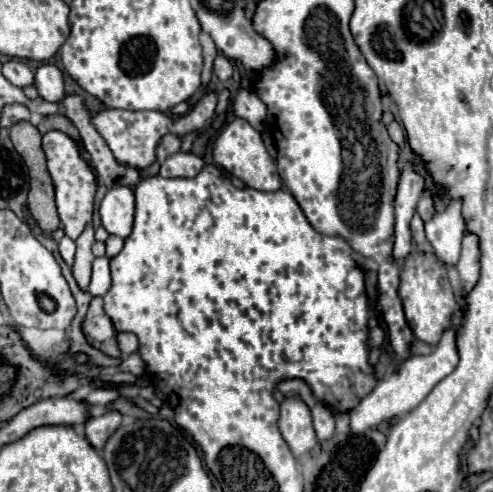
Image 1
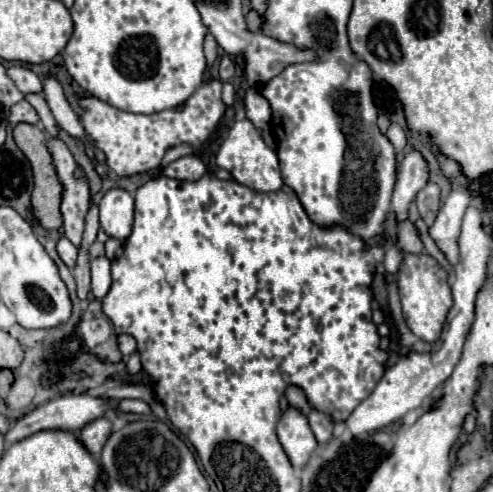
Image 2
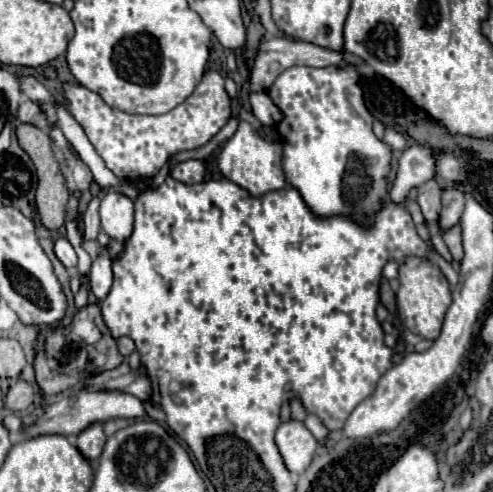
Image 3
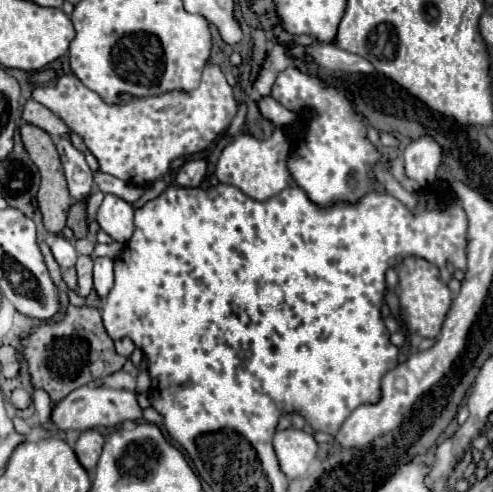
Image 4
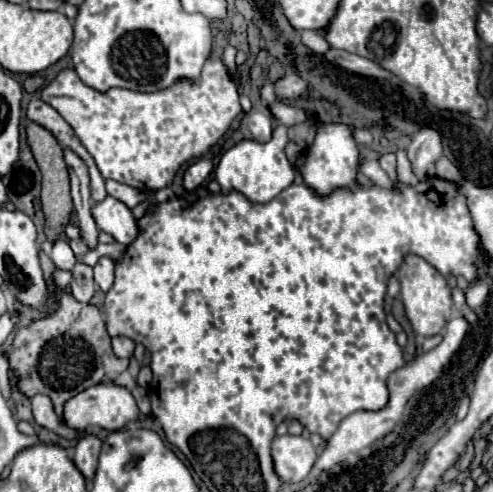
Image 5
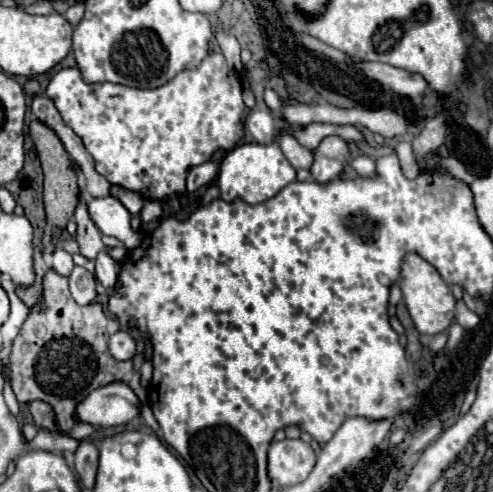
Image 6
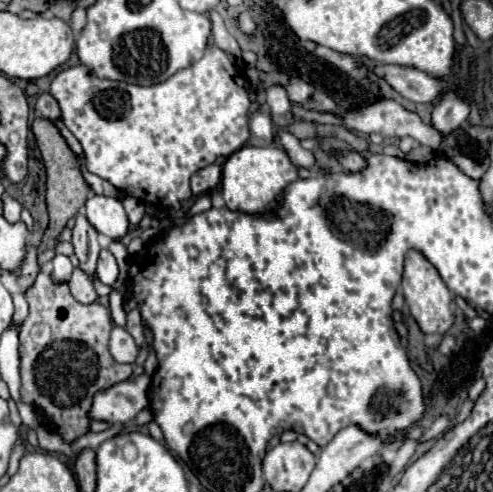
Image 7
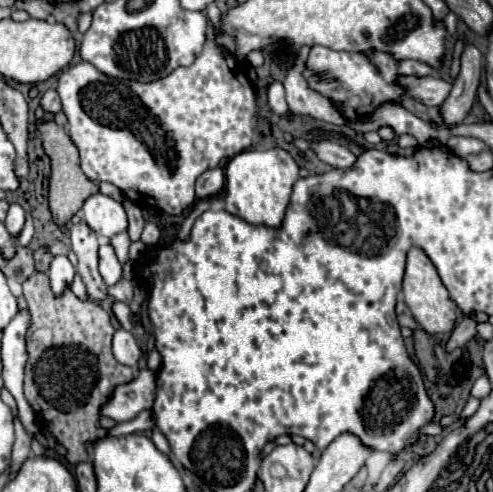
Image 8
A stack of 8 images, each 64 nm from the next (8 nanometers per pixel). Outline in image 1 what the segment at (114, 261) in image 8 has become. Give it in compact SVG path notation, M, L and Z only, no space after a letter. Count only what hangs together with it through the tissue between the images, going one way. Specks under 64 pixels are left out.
M96 258L92 264L92 282L90 282L90 294L92 296L104 296L110 288L110 266L108 258Z

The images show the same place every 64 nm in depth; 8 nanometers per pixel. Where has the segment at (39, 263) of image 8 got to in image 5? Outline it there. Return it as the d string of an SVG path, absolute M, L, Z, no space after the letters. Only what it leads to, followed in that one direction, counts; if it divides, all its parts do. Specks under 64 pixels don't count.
M30 122L26 126L26 134L28 134L28 144L32 148L32 154L40 166L40 172L42 172L42 210L46 216L44 234L46 234L48 242L56 242L74 212L74 204L72 204L72 196L70 196L68 168L64 164L64 150L58 144L58 140L44 126L40 126L36 122Z

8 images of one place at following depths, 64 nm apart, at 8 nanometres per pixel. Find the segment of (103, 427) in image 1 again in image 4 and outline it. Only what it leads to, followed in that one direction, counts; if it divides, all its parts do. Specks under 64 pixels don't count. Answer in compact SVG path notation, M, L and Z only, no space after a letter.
M88 430L84 434L80 434L80 438L76 440L76 446L74 446L74 452L78 456L78 462L88 470L92 472L98 458L100 458L100 452L102 452L102 446L104 446L104 438L96 432L96 430Z

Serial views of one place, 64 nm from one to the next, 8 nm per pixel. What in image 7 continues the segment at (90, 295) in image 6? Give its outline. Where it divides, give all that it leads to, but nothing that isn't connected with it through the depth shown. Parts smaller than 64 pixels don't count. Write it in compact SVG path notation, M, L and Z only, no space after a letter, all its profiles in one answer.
M76 268L76 270L74 270L74 274L72 274L72 278L70 278L68 286L70 286L72 296L74 296L78 302L82 302L82 304L90 304L90 302L94 302L94 300L98 298L98 294L96 294L94 286L90 284L88 276L86 276L80 268Z

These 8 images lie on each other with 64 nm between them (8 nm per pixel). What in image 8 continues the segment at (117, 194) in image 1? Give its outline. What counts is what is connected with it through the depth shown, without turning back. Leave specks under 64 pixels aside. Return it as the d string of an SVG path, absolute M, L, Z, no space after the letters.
M104 194L90 196L82 206L84 222L98 234L112 238L118 232L124 232L128 228L126 210L118 200L112 200Z

